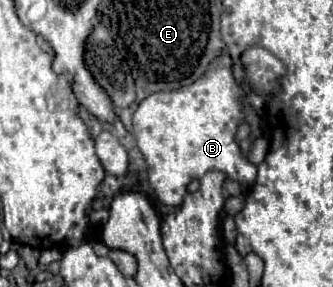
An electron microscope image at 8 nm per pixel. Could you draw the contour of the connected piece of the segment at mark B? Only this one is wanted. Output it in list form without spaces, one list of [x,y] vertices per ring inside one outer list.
[[[262,47],[248,49],[240,61],[250,84],[247,91],[234,79],[232,59],[224,53],[210,65],[206,75],[190,87],[154,93],[138,105],[134,113],[134,137],[146,161],[150,189],[162,205],[178,207],[188,193],[186,185],[192,179],[202,179],[206,171],[224,171],[230,179],[242,185],[254,183],[256,167],[240,153],[240,147],[234,141],[236,129],[244,121],[244,113],[240,109],[250,104],[254,108],[263,108],[270,94],[280,88],[276,77],[284,73],[284,65]]]

